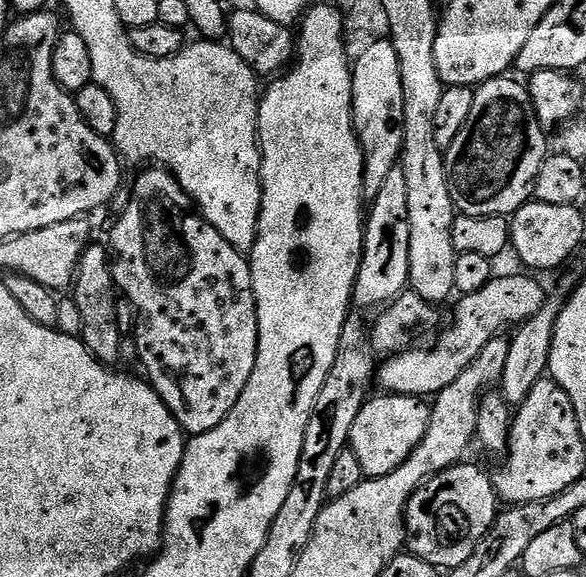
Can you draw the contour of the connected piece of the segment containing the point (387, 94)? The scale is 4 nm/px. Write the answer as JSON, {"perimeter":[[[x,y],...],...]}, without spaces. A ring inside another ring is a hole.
{"perimeter":[[[385,40],[352,62],[352,100],[354,101],[354,130],[364,152],[362,188],[367,199],[380,192],[380,184],[394,166],[399,165],[404,144],[404,88],[400,84],[400,60],[396,48]]]}

